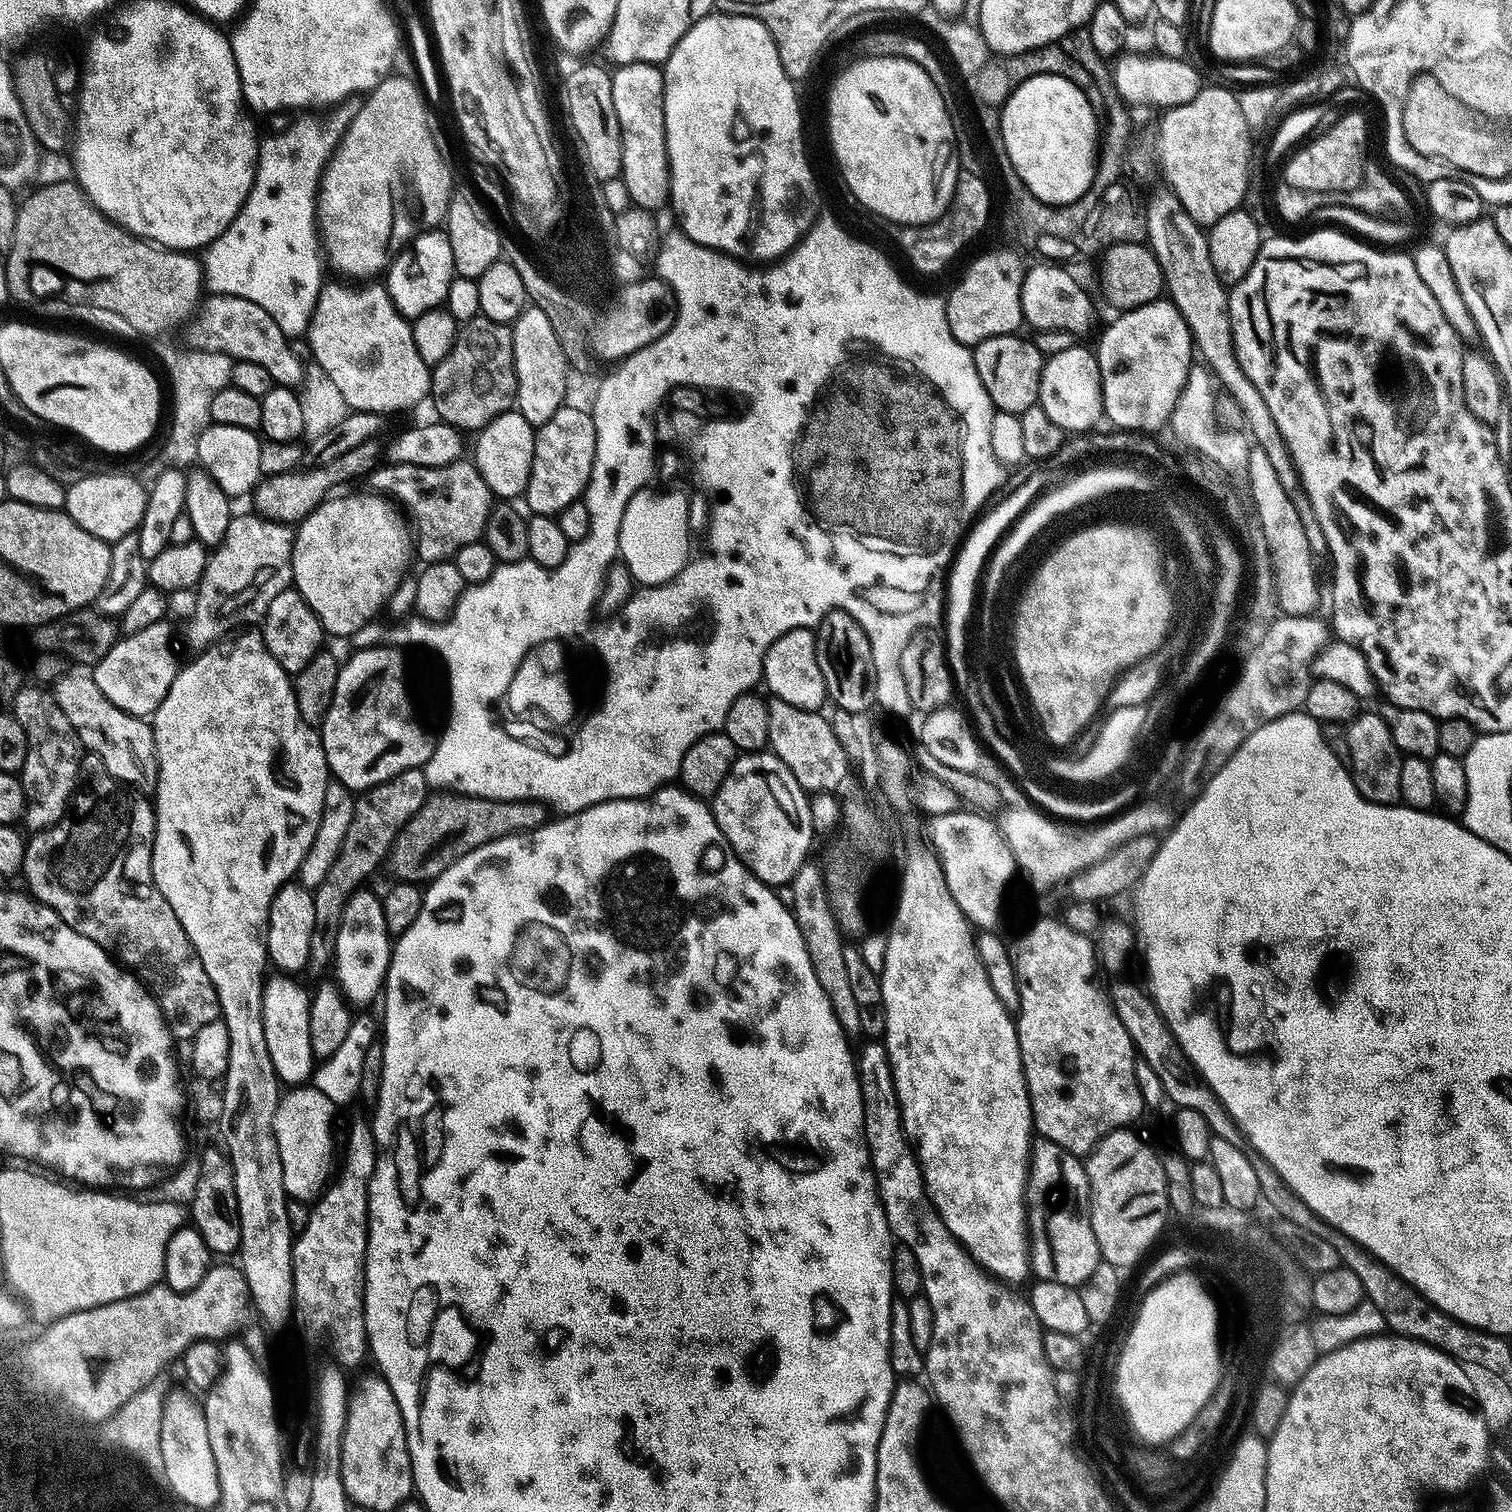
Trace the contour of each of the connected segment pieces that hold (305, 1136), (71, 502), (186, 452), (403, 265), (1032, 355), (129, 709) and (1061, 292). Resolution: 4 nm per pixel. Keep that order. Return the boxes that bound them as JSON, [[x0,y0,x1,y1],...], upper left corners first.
[[274,1086,337,1201],[63,472,148,542],[156,344,233,467],[386,231,456,318],[972,334,1046,416],[91,619,178,717],[1022,262,1092,338]]

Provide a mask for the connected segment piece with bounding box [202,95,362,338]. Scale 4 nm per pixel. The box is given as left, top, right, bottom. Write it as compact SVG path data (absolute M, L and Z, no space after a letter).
M359 95L349 96L319 114L297 115L283 132L265 135L260 141L252 189L242 210L238 210L234 222L230 222L225 232L214 238L214 242L202 252L202 284L209 293L246 298L246 302L262 306L262 310L266 310L266 314L278 322L278 330L282 330L282 334L289 338L303 337L307 333L322 287L322 242L318 237L316 223L316 194L320 176L336 147L340 145L344 131L350 122L354 122L361 103Z

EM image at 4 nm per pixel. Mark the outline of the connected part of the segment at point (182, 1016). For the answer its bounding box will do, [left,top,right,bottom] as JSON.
[22,779,220,1042]

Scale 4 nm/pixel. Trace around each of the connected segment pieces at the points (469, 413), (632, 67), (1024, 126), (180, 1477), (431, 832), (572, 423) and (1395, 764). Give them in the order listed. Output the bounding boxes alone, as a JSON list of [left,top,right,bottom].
[[430,315,516,434],[612,64,672,210],[1000,76,1098,206],[161,1392,220,1509],[387,790,546,882],[522,407,596,516],[1346,711,1404,804]]

